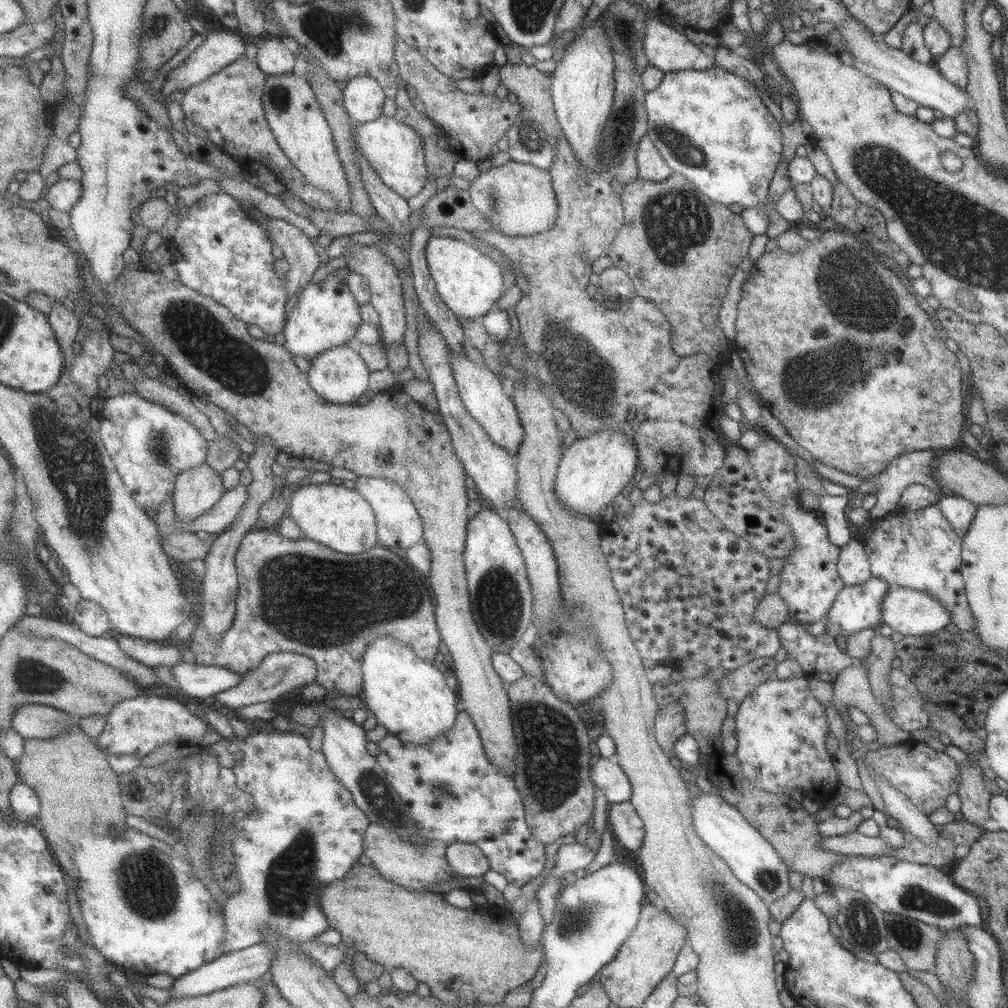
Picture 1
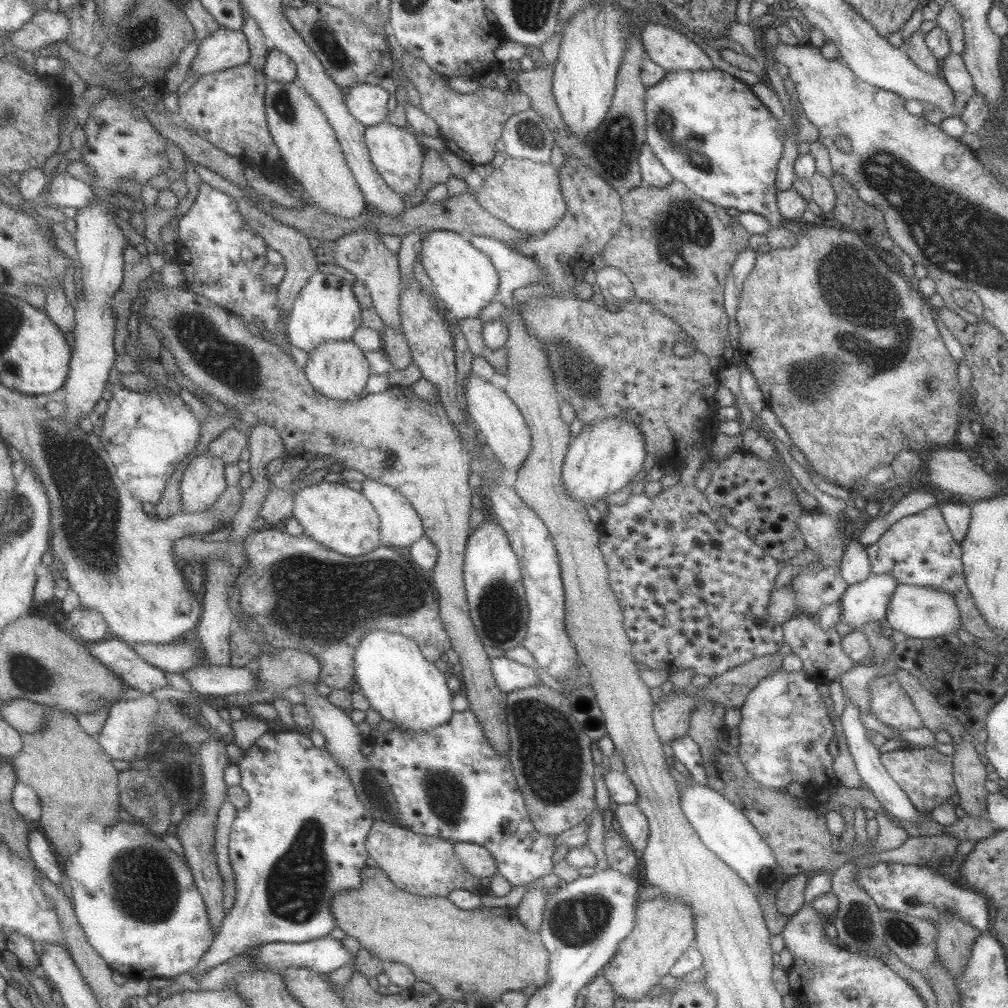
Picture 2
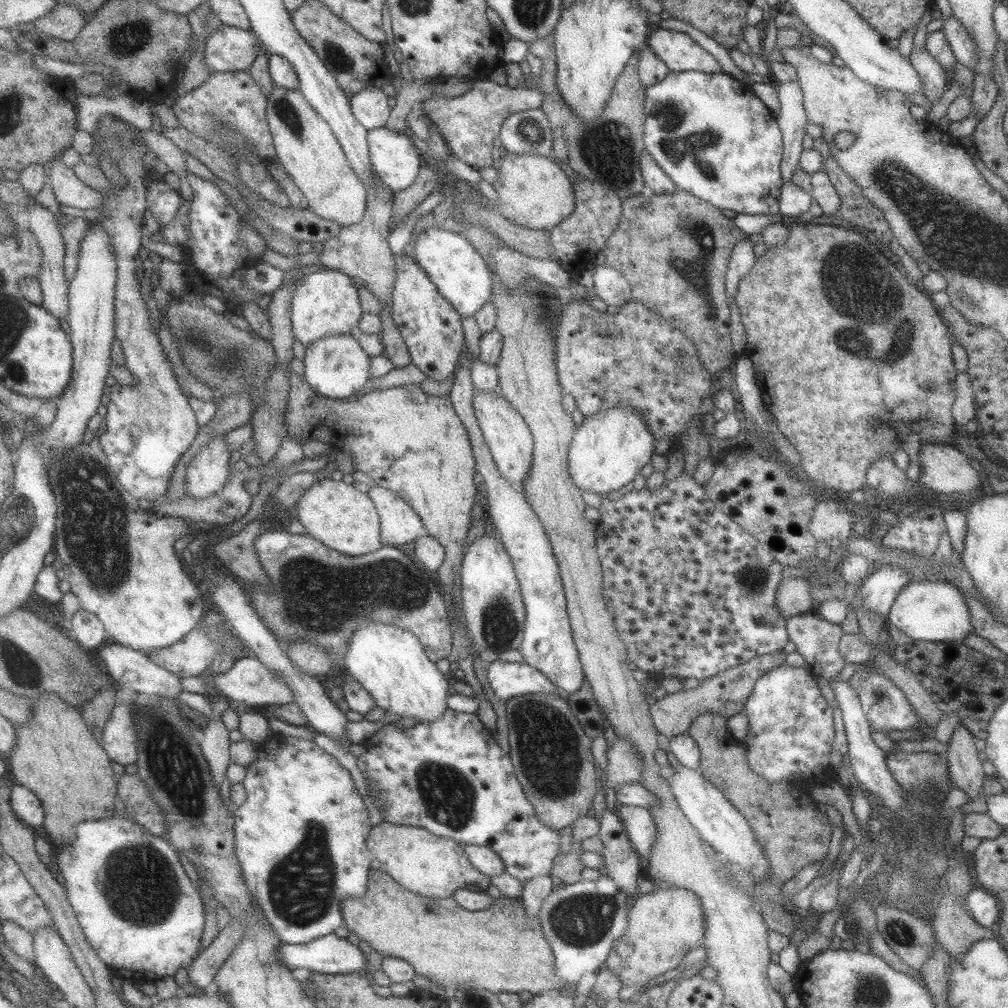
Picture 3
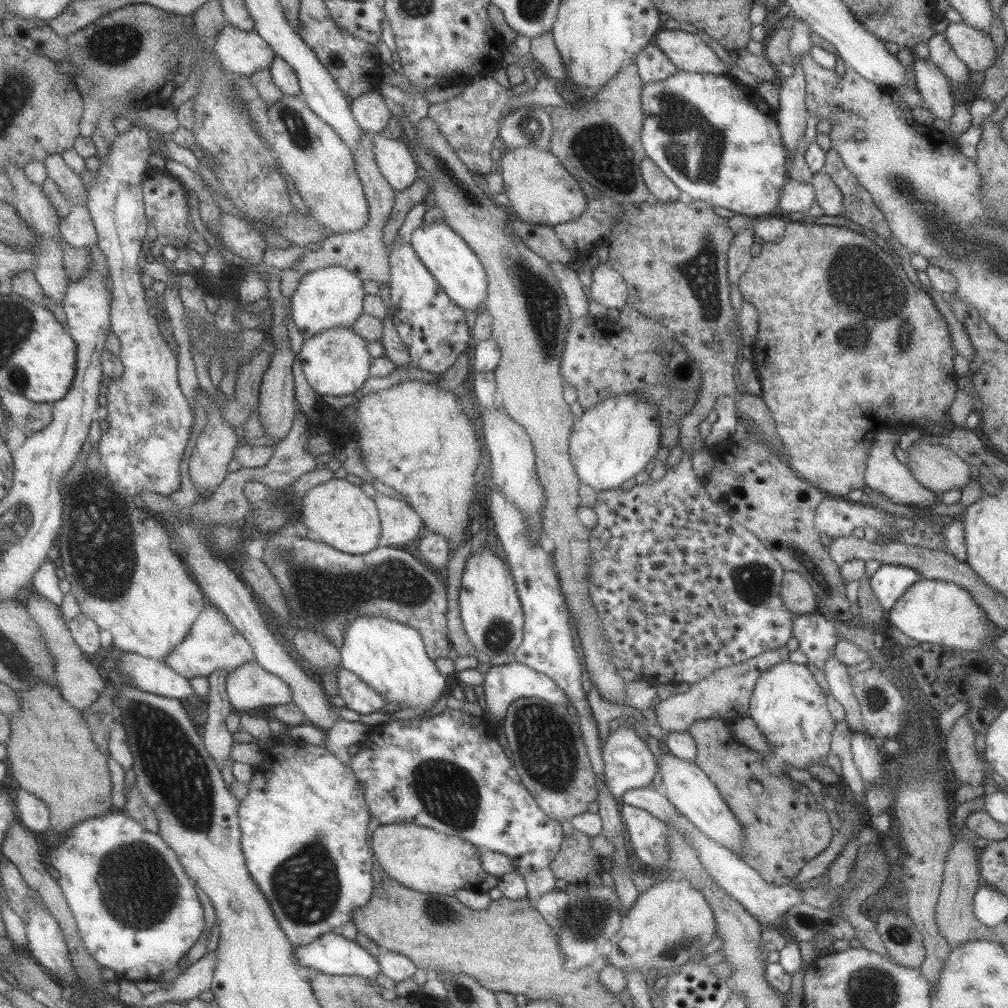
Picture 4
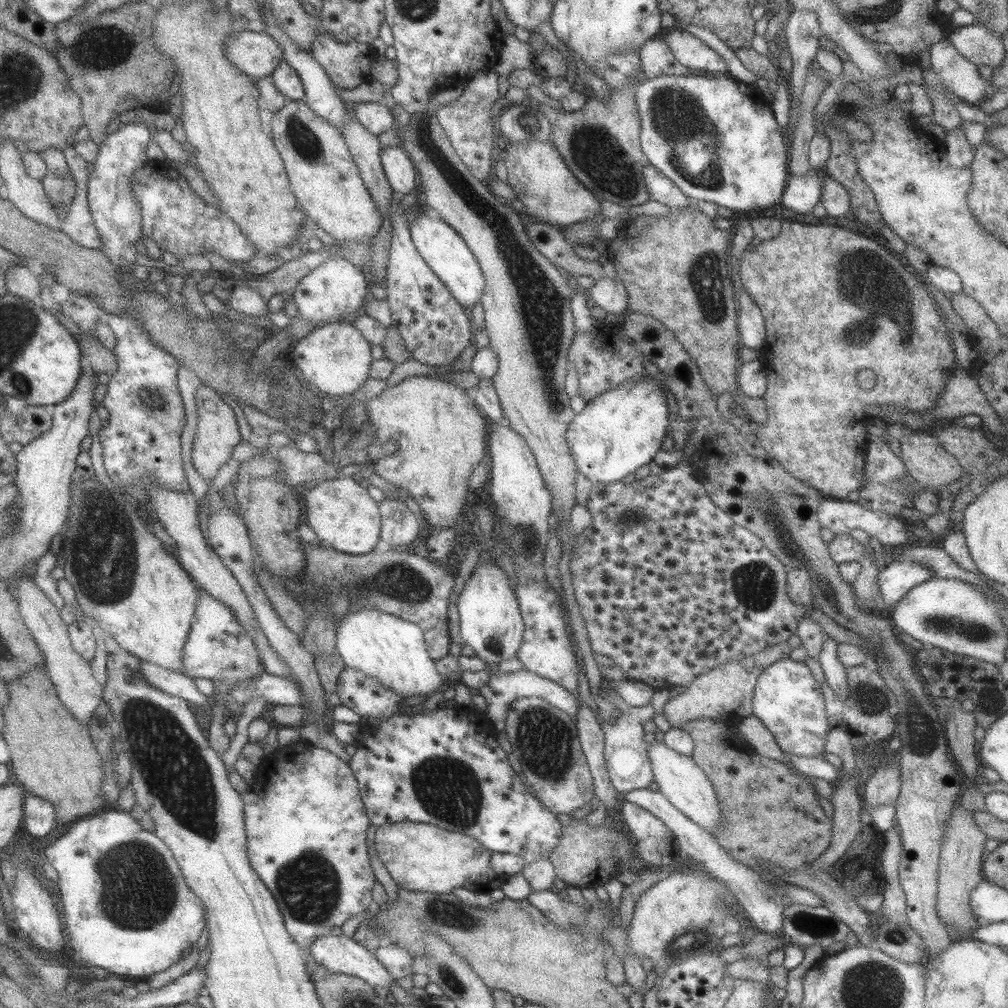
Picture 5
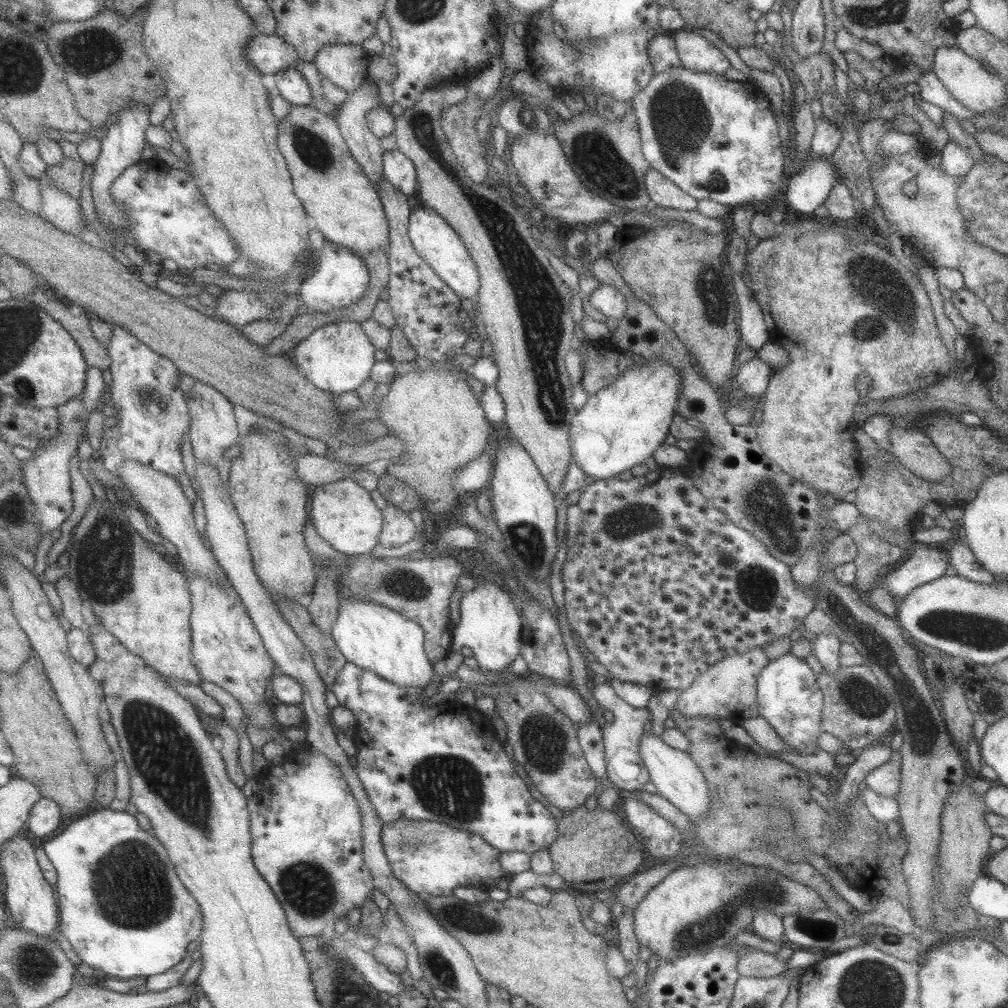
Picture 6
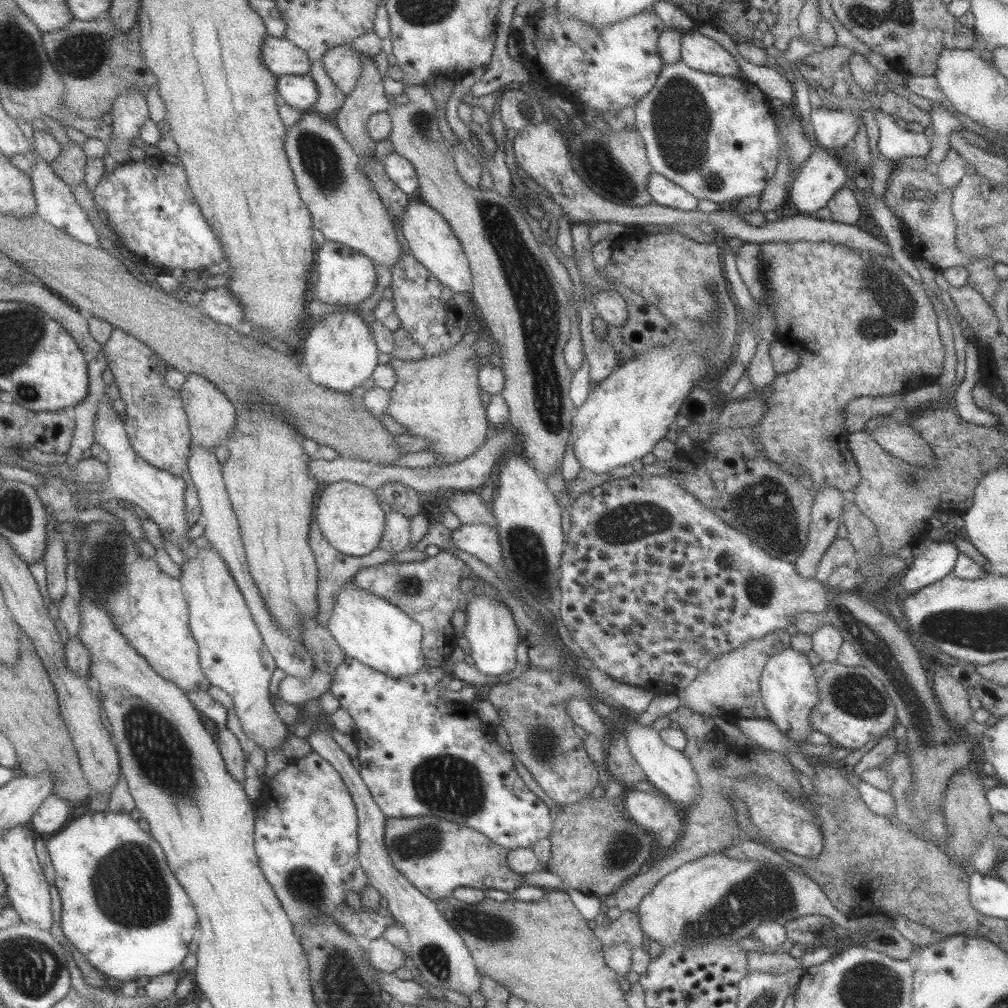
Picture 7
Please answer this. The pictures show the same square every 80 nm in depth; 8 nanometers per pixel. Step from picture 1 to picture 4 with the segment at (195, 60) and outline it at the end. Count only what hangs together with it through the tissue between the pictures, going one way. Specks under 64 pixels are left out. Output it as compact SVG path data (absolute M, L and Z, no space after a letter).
M224 23L223 28L213 40L213 57L221 64L221 69L228 74L251 76L253 72L259 72L263 68L270 68L275 54L269 49L269 45L253 31L242 31Z

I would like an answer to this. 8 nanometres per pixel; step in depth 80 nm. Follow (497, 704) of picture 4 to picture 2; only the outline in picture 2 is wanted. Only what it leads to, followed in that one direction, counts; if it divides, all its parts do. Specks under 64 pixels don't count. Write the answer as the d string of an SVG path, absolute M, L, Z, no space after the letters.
M504 657L491 659L489 670L503 695L526 686L541 685L531 668Z

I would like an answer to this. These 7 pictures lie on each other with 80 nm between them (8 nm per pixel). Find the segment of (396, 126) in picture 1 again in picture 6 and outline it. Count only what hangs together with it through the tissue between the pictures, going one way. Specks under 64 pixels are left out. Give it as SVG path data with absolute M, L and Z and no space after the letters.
M400 150L382 151L382 174L397 191L409 196L417 186L416 170Z

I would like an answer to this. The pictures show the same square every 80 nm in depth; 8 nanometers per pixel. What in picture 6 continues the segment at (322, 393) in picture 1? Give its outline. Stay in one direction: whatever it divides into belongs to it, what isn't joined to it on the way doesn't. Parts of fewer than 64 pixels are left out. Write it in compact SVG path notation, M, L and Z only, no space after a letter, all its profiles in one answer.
M335 321L321 326L300 340L293 348L291 361L302 375L319 390L331 392L335 396L361 386L370 376L376 348L354 321Z

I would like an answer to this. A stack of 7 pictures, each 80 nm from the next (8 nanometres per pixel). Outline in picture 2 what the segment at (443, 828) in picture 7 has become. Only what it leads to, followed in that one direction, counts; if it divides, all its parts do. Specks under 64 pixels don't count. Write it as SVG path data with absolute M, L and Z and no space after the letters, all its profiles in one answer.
M374 821L364 840L364 847L368 856L373 858L375 864L383 870L385 876L397 887L415 896L446 896L449 891L455 889L465 889L477 892L479 879L481 877L471 876L464 870L454 857L452 843L442 838L423 836L415 834L413 831L399 826L399 824L389 824L383 821Z

